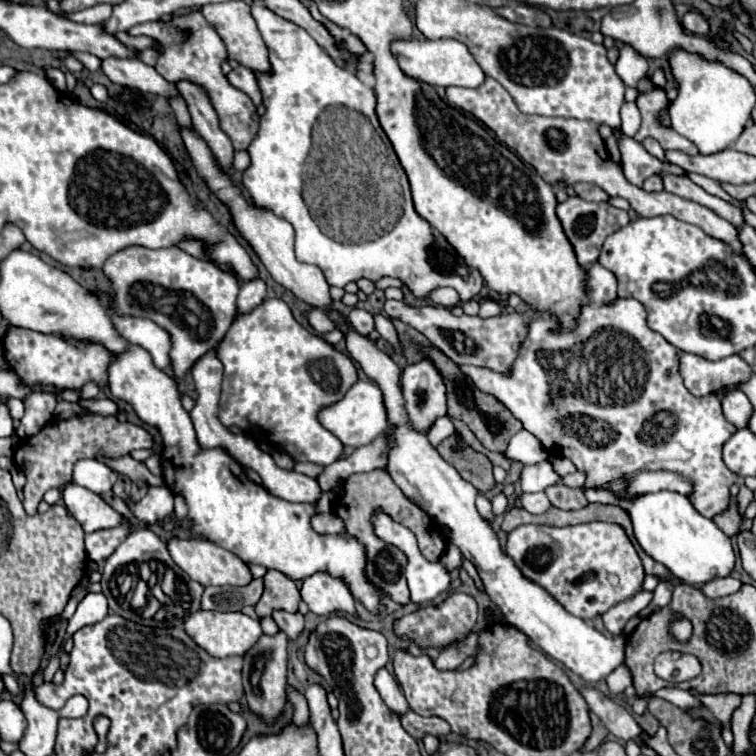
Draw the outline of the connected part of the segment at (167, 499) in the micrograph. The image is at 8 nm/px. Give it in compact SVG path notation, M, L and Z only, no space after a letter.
M150 487L148 493L144 495L144 499L140 503L136 503L134 507L130 507L130 511L138 521L142 521L146 525L154 525L172 515L174 495L166 487Z

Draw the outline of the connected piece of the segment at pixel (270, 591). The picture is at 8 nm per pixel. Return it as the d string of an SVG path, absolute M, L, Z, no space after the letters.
M268 571L264 577L264 585L266 587L264 587L262 601L258 601L258 605L254 607L258 619L272 617L272 613L276 609L288 611L288 613L298 611L300 591L298 591L296 583L290 581L290 577L286 577L284 573L278 573L278 571Z

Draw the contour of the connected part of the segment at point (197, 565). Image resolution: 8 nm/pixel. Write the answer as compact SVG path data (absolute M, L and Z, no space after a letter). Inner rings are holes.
M172 539L168 543L168 551L170 551L172 559L176 561L176 565L182 571L186 571L190 579L198 581L204 587L208 587L208 585L242 587L242 585L248 585L252 581L252 573L250 573L248 565L240 557L234 557L234 553L214 545L212 541L206 541L206 539Z

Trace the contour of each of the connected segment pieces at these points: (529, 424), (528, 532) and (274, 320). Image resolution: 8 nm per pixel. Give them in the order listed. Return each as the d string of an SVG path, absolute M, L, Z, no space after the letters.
M618 299L618 301L614 301L614 305L606 305L606 307L586 305L582 309L580 319L578 319L578 329L574 329L574 333L558 333L554 317L532 319L528 323L528 335L520 343L518 355L516 355L516 359L514 359L514 363L512 363L512 367L508 371L502 373L502 371L492 371L488 367L474 367L474 365L462 365L460 369L462 369L462 373L466 373L474 381L474 385L478 385L478 389L498 397L498 401L502 401L514 413L514 417L518 421L522 421L524 429L530 431L532 435L536 435L540 439L540 443L550 453L568 457L578 471L584 471L586 473L584 487L606 487L606 489L612 491L614 497L626 499L626 489L628 489L628 479L626 477L630 473L638 473L638 471L672 471L672 473L678 473L680 477L684 477L684 479L688 479L692 483L692 493L688 495L688 499L690 499L692 507L700 515L714 517L714 515L722 513L722 509L728 507L728 503L730 503L730 487L736 483L736 473L732 473L724 465L724 461L722 461L722 447L736 433L736 427L732 423L728 423L726 417L722 415L720 397L716 397L716 395L694 397L694 395L690 395L686 391L686 387L682 385L682 377L678 377L678 349L674 349L666 339L662 339L658 333L648 329L648 325L646 325L646 311L642 309L640 301Z
M582 523L568 527L548 527L548 525L522 525L512 531L512 543L504 545L504 551L526 579L546 589L568 613L584 621L592 621L596 615L606 613L610 607L632 599L642 591L644 567L642 561L630 543L622 525L616 523Z
M266 299L254 311L236 317L230 331L220 343L218 353L224 363L224 383L218 419L224 427L240 427L246 435L258 437L256 441L264 441L282 449L284 453L294 457L294 463L310 461L318 465L330 465L340 459L344 445L334 433L320 425L318 413L324 407L338 403L346 395L346 391L358 381L358 369L348 355L336 351L318 335L306 331L294 319L290 307L280 299Z

